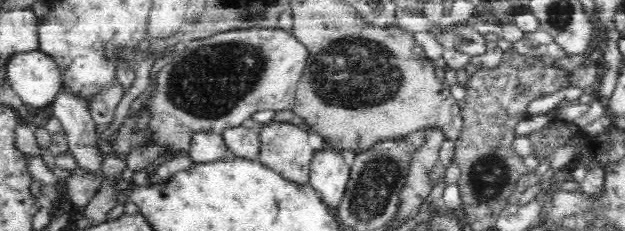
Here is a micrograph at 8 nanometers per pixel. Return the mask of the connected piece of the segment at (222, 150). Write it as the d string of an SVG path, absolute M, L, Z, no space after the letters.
M198 132L192 139L188 156L193 159L193 163L208 163L212 160L228 159L230 153L221 134Z

